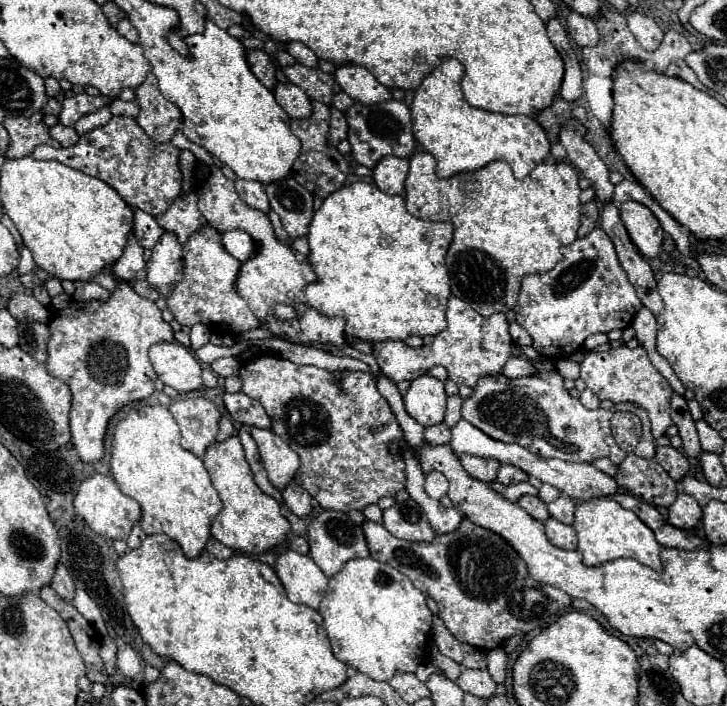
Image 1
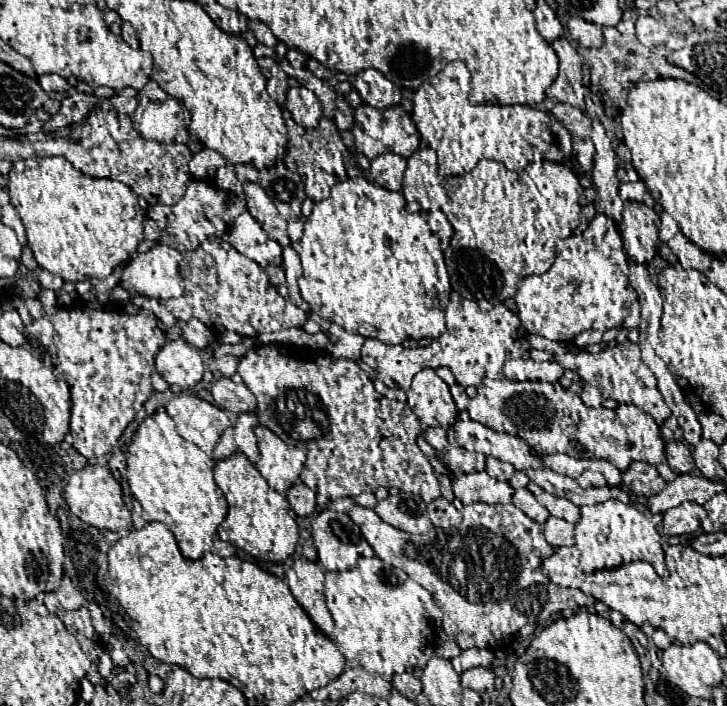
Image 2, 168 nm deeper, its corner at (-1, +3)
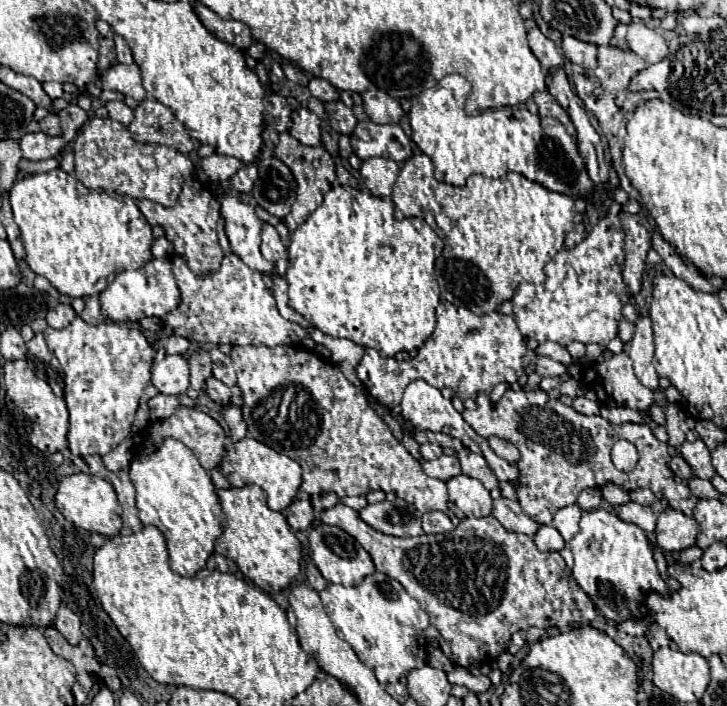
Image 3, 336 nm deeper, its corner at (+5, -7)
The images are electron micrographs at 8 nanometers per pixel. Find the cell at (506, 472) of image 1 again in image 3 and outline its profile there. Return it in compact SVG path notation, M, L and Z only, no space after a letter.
M462 448L456 452L460 466L462 466L462 474L476 478L484 484L486 490L494 490L498 488L498 480L494 478L494 472L490 470L490 466L486 466L486 460L474 452L470 452L468 448Z

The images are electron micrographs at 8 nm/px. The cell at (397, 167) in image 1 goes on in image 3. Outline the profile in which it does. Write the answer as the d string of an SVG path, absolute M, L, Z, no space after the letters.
M368 158L360 168L366 188L380 198L390 198L398 172L400 166L390 158Z

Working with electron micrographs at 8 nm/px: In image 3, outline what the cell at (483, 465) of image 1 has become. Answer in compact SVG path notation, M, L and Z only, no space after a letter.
M442 454L442 458L436 458L436 460L422 460L422 470L426 476L438 478L438 480L446 480L446 478L462 474L458 466L458 458L448 454Z

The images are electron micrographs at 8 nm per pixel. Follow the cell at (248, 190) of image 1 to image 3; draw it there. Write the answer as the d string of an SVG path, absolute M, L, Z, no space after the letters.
M264 224L262 228L262 244L260 244L262 256L272 264L272 272L278 276L286 274L288 258L286 258L286 246L282 238L278 236L276 228L270 224Z

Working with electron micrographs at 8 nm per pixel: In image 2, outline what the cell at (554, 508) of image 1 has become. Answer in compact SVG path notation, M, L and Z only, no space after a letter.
M556 498L554 506L550 506L550 512L552 512L552 516L564 518L564 520L568 520L572 524L576 524L580 520L580 508L574 506L572 502L568 502L566 498Z

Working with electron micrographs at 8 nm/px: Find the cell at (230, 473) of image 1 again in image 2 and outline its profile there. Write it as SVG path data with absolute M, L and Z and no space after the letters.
M232 454L216 462L214 482L222 490L224 500L228 502L226 520L218 526L220 540L244 550L257 560L264 558L270 562L284 562L295 553L298 525L294 520L294 512L286 502L286 496L272 490L246 456Z

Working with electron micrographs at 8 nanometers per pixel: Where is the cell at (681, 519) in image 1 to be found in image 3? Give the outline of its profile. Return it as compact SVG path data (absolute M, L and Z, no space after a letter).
M664 510L656 524L656 544L666 552L680 552L696 544L698 522L676 510Z

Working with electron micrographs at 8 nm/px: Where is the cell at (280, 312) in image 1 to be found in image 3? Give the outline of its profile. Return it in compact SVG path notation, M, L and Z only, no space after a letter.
M236 254L232 256L224 256L222 260L222 268L210 276L194 276L192 270L186 266L186 262L182 258L173 258L172 271L176 280L178 280L178 288L182 292L182 302L176 310L168 312L162 322L172 328L174 334L184 336L188 340L196 340L200 344L252 344L252 346L300 346L302 340L308 336L308 332L302 330L302 326L292 324L288 320L284 320L278 314L276 302L272 292L266 288L266 284L262 282L262 276L254 270L250 270Z

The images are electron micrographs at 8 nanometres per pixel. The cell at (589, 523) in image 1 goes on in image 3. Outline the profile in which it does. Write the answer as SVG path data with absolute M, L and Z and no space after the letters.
M602 508L584 512L580 532L568 542L568 546L574 554L574 580L606 620L614 620L618 624L626 620L642 622L650 616L650 610L644 610L644 596L650 592L658 592L662 596L670 594L666 582L658 574L646 532L634 524L622 522L614 512L606 512Z

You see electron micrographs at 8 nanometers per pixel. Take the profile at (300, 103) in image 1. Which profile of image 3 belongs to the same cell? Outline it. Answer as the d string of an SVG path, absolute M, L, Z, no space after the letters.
M300 108L292 112L292 128L290 136L294 136L304 146L320 146L320 118L308 108Z

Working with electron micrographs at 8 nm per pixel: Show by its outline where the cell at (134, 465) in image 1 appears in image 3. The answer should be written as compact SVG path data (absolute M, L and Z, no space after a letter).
M166 438L164 444L154 454L150 454L146 460L136 460L136 458L132 460L130 478L136 486L136 506L140 510L142 524L156 526L166 538L168 554L170 554L170 568L180 576L194 576L198 570L206 566L206 560L214 552L214 540L224 532L224 526L226 526L226 516L222 514L222 506L220 506L216 488L210 476L200 466L192 450L188 450L182 442L174 438Z

